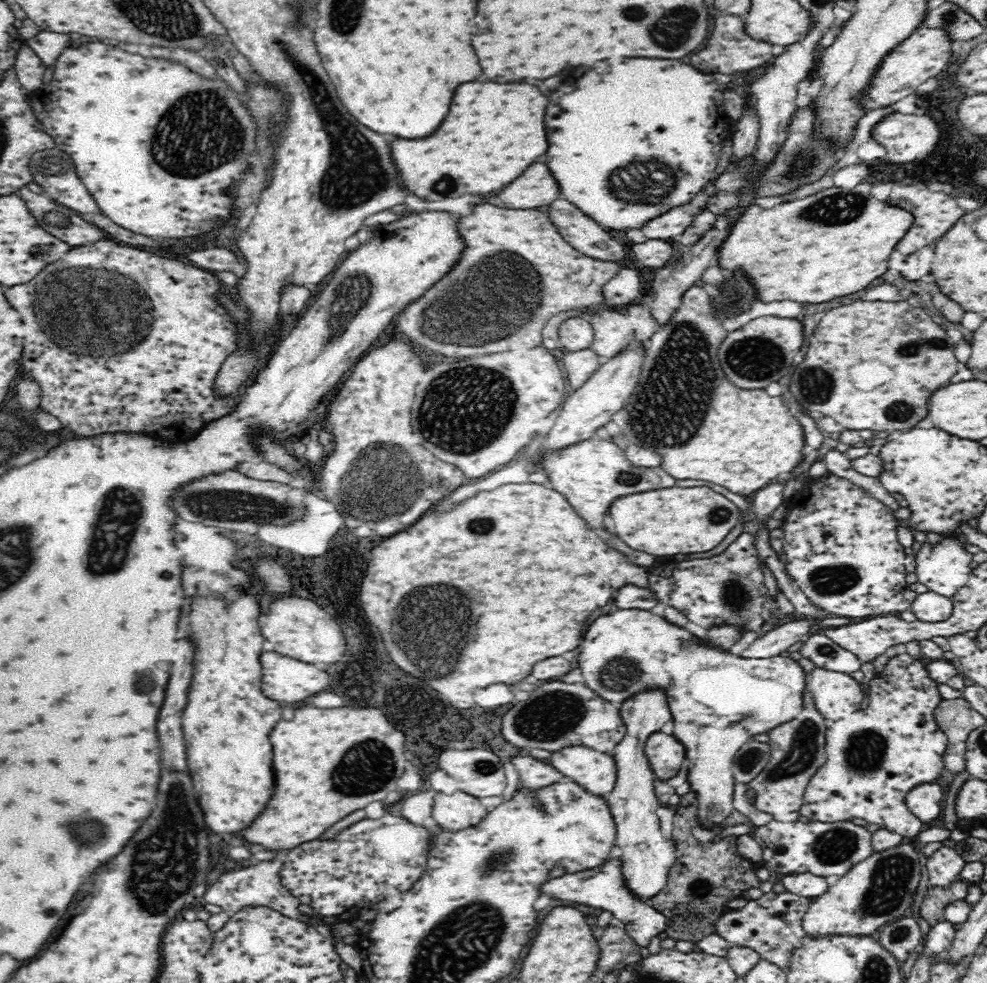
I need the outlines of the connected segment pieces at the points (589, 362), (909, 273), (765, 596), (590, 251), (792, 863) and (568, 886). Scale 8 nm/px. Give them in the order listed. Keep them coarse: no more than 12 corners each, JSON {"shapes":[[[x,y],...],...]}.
{"shapes":[[[591,347],[564,354],[571,390],[580,388],[604,361]],[[934,248],[908,256],[893,251],[888,268],[908,280],[930,274]],[[754,534],[655,564],[648,585],[706,630],[780,624]],[[561,197],[541,208],[562,238],[593,259],[625,252],[598,223]],[[770,820],[752,834],[773,875],[846,876],[875,850],[853,821]],[[622,859],[550,878],[540,891],[611,910],[642,948],[664,915],[630,891]]]}

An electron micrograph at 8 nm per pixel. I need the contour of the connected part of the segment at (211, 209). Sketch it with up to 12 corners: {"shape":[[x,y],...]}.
{"shape":[[79,42],[30,98],[114,223],[222,230],[258,126],[222,77]]}

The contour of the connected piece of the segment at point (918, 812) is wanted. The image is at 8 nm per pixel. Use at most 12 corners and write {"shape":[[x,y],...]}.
{"shape":[[935,781],[906,793],[907,808],[922,822],[943,814],[944,796]]}

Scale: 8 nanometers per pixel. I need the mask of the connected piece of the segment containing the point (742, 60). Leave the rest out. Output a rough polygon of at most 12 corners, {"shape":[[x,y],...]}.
{"shape":[[734,14],[714,18],[690,64],[706,74],[759,72],[772,45]]}

